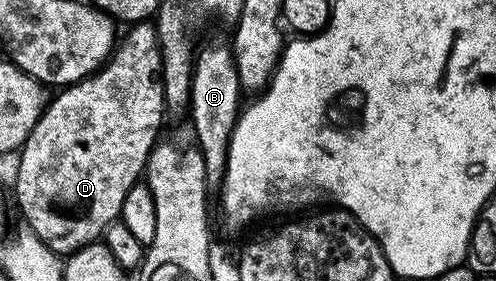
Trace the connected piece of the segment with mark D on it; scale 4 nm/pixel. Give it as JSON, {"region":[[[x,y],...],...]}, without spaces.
{"region":[[[151,21],[137,22],[131,27],[128,35],[119,39],[118,45],[112,52],[112,57],[96,71],[83,78],[81,82],[76,82],[72,86],[63,87],[56,99],[49,101],[40,114],[38,124],[30,132],[30,136],[25,140],[23,146],[18,151],[20,163],[16,166],[16,200],[18,206],[27,222],[27,227],[34,231],[47,247],[50,247],[55,254],[67,256],[91,242],[97,241],[104,233],[109,223],[117,221],[121,212],[122,204],[125,203],[126,192],[134,188],[140,181],[145,166],[148,164],[148,154],[152,147],[156,145],[161,137],[160,125],[164,122],[166,107],[164,105],[164,85],[160,77],[162,76],[162,52],[160,51],[160,37],[155,25]]]}

